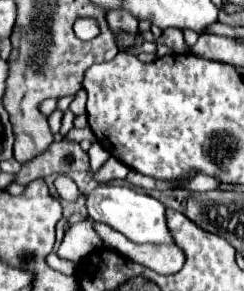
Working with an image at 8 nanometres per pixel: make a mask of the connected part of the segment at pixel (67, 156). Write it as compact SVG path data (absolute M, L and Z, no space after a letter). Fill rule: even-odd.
M52 142L46 152L22 164L20 172L16 174L16 182L26 186L36 178L46 178L50 174L66 174L70 170L90 170L88 154L76 142Z

